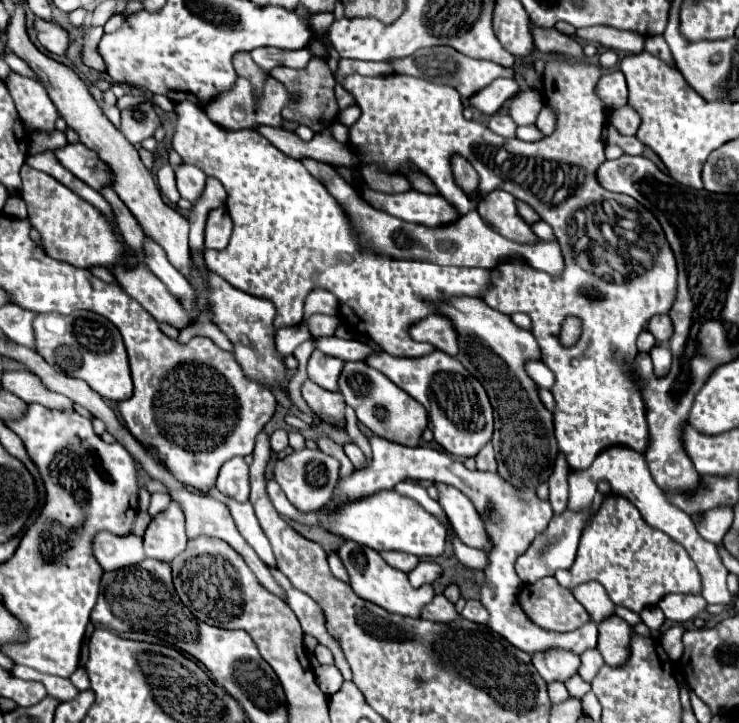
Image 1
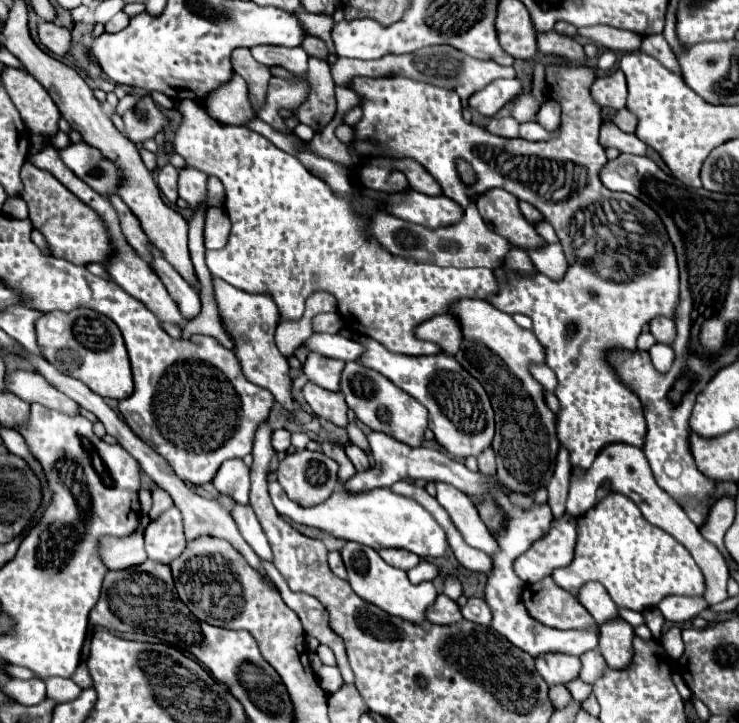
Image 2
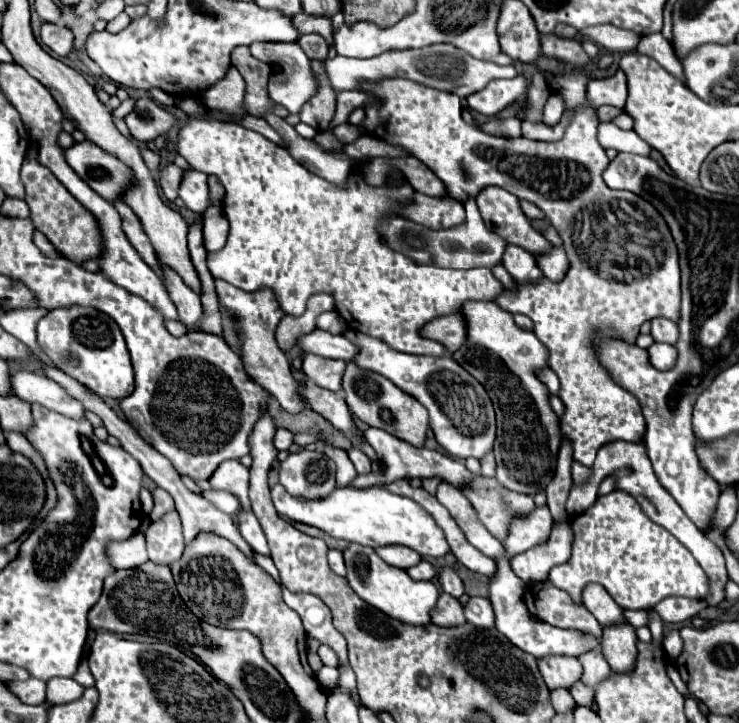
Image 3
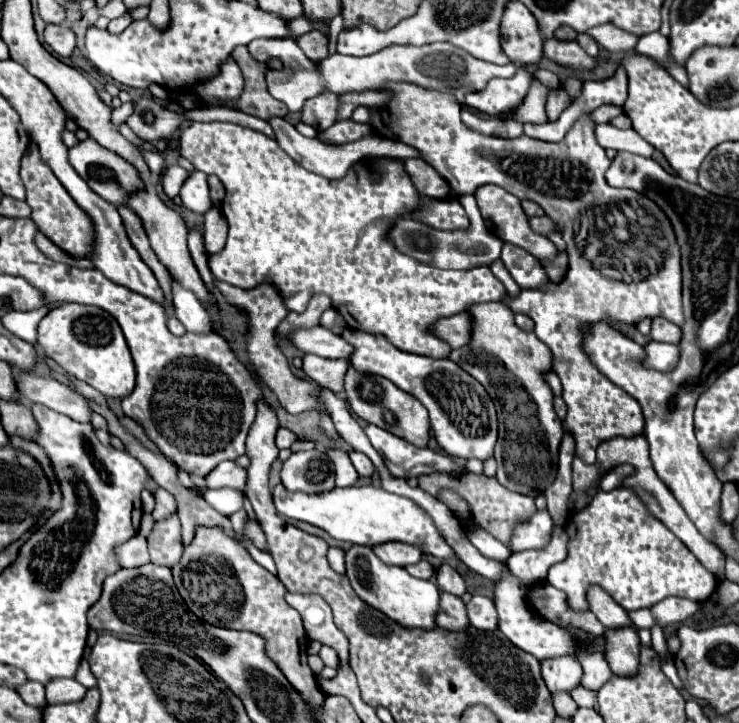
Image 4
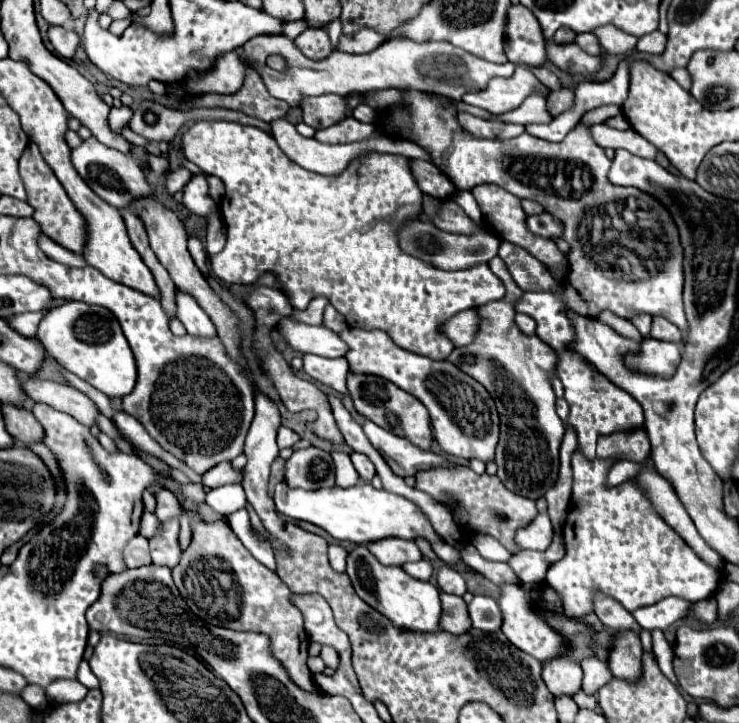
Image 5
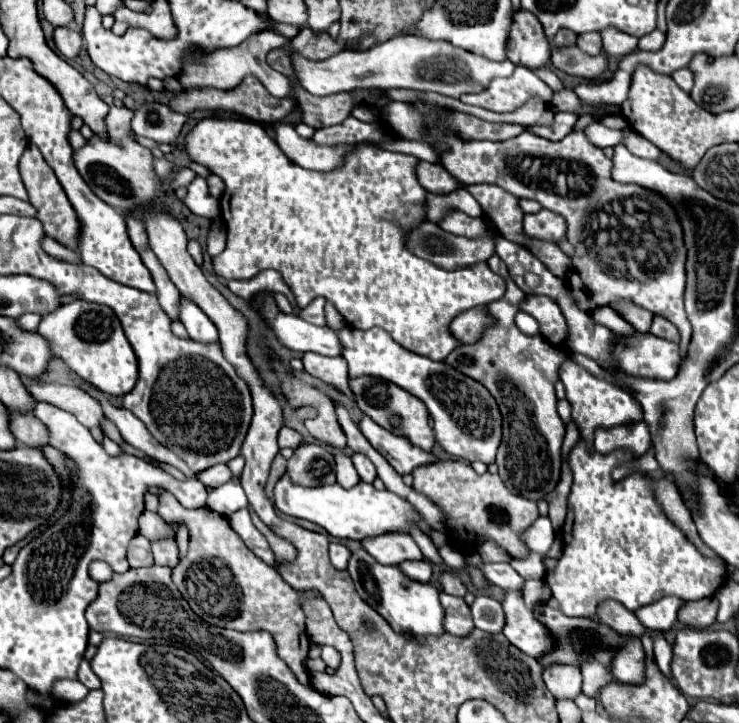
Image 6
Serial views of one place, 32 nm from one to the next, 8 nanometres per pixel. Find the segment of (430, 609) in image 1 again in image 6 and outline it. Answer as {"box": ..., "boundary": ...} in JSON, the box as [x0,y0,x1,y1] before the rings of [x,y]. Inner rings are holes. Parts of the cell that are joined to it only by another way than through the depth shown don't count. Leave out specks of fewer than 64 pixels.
{"box":[440,592,474,636],"boundary":[[[440,592],[440,604],[446,612],[446,630],[454,636],[468,636],[474,630],[474,620],[470,606],[464,602],[464,598],[450,596],[446,592]]]}

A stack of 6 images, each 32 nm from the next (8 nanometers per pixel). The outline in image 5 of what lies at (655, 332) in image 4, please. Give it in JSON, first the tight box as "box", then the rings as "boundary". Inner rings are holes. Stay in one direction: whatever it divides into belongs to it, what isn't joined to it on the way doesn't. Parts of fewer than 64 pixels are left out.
{"box":[650,316,682,344],"boundary":[[[656,316],[656,318],[652,320],[650,336],[652,336],[652,338],[658,338],[658,340],[676,342],[676,344],[682,342],[682,334],[680,334],[680,330],[678,330],[672,322],[668,322],[666,318],[660,318],[660,316]]]}

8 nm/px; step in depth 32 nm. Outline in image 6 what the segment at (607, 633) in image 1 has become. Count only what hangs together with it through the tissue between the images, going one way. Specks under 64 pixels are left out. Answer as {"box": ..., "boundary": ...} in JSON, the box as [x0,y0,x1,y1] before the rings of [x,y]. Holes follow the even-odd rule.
{"box":[610,636,646,682],"boundary":[[[630,636],[630,642],[614,656],[610,670],[618,682],[642,682],[646,678],[646,656],[640,638]]]}

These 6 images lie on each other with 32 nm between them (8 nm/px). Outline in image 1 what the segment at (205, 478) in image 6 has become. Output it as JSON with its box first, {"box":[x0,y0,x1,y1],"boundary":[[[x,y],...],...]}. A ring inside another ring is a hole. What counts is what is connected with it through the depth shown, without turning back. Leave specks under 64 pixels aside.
{"box":[216,458,250,502],"boundary":[[[232,458],[228,460],[216,478],[216,488],[238,500],[238,502],[248,502],[250,494],[249,466],[246,466],[244,458]]]}

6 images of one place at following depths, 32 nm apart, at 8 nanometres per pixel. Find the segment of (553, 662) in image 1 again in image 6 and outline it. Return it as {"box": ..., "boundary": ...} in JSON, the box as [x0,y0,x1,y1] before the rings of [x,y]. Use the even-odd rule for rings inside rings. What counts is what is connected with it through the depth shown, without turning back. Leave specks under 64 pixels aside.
{"box":[544,664,582,700],"boundary":[[[554,664],[544,670],[544,682],[556,700],[574,700],[580,694],[582,674],[578,666]]]}

